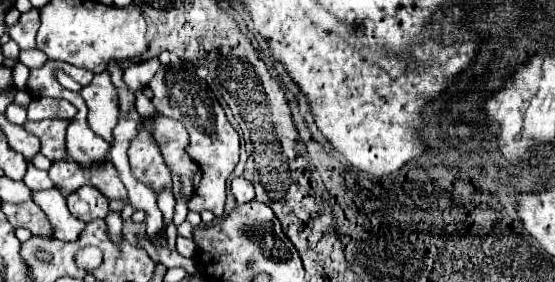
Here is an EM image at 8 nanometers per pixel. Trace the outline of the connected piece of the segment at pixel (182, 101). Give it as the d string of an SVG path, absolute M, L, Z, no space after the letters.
M181 62L181 68L177 66L163 68L153 76L153 80L147 86L153 90L155 108L163 116L183 122L183 126L189 132L187 154L193 158L193 162L197 162L203 174L199 188L191 196L189 210L193 212L211 210L215 216L221 216L225 206L225 184L229 174L239 162L239 134L229 124L225 110L217 102L213 90L201 78L197 78L191 62Z

